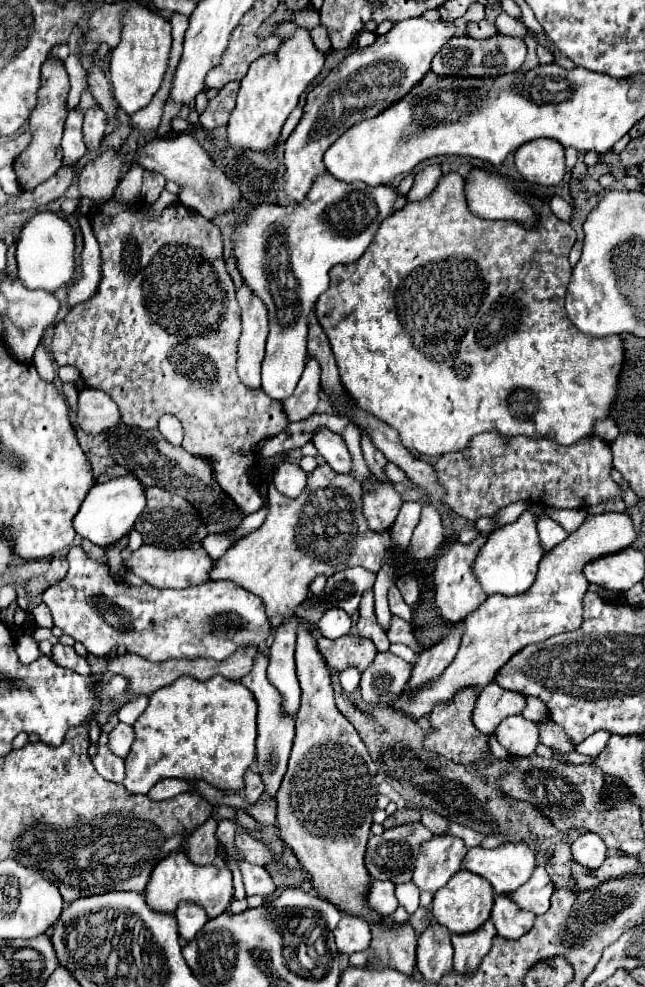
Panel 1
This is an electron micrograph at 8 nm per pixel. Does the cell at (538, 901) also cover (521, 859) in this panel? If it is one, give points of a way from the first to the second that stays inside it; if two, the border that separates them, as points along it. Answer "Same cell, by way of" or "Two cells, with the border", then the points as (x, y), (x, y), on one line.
Two cells, with the border (509, 894), (529, 881), (538, 864)

